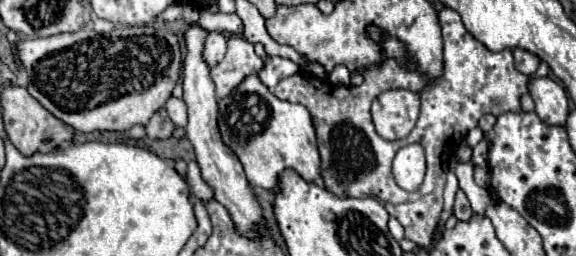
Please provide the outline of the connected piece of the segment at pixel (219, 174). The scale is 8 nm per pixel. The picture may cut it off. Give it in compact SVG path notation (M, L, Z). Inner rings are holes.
M190 23L182 35L182 45L186 49L184 65L182 65L182 83L184 83L184 101L188 105L188 125L186 135L196 151L196 161L200 165L204 181L214 189L214 199L220 201L232 215L234 225L238 233L256 237L252 231L256 223L262 219L262 209L258 201L254 199L252 187L248 185L240 161L236 161L234 153L222 143L220 131L218 131L218 107L216 107L216 95L214 95L214 81L210 77L210 67L204 61L204 43L206 43L208 31L200 27L198 23Z

